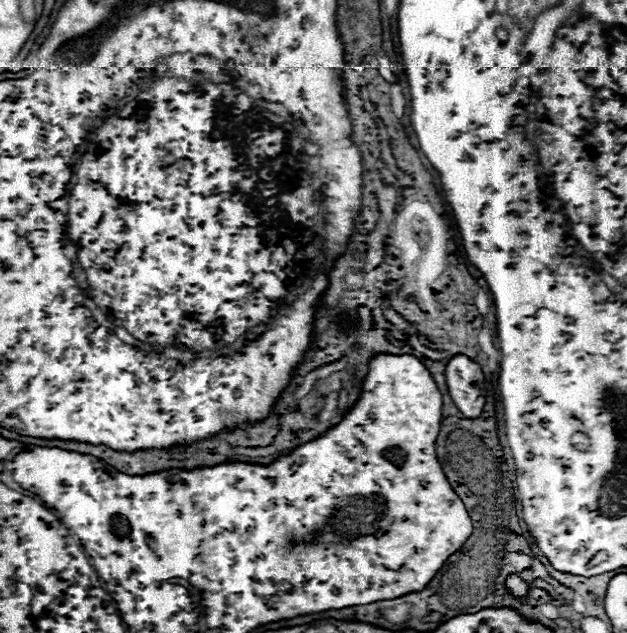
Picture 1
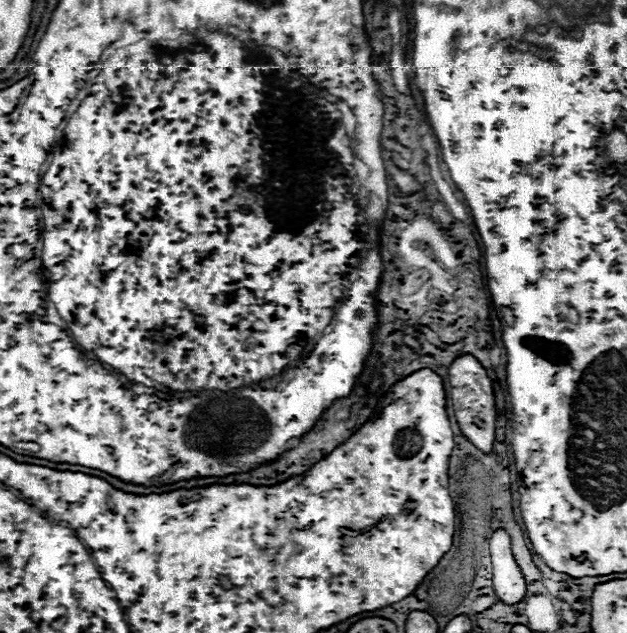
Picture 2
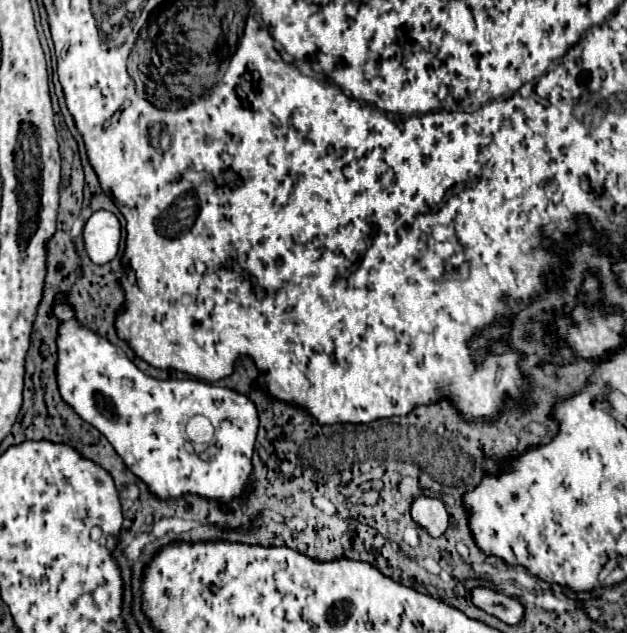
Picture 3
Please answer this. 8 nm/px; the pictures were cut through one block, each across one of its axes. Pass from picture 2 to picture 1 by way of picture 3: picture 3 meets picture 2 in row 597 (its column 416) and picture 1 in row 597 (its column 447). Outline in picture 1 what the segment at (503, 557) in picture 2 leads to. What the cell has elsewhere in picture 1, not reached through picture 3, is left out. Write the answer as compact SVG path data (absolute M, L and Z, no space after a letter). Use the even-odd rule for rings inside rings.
M508 574L504 586L506 586L506 592L508 592L512 598L520 600L520 602L524 602L524 600L528 598L528 590L530 590L530 586L528 586L518 574Z

